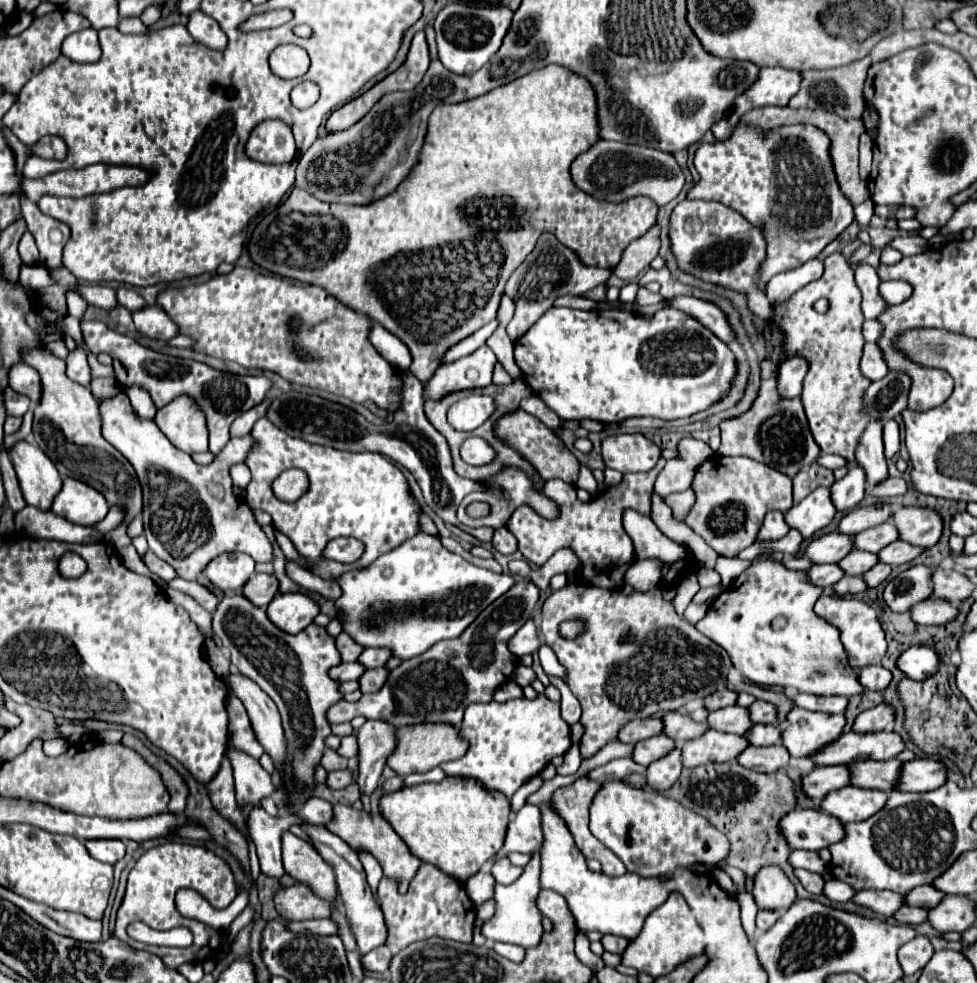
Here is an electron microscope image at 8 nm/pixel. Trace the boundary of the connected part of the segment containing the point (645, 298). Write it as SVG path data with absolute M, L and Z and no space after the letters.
M639 287L635 303L639 306L647 306L657 304L657 302L661 302L661 300L663 300L663 298L661 298L659 294L653 294L653 292L650 292L645 287Z

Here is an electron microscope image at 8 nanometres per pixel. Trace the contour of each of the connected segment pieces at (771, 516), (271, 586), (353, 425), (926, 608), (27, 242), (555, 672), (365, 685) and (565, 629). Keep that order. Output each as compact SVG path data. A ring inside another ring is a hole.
M771 510L771 512L767 512L767 516L763 520L763 528L761 528L757 540L783 538L787 532L789 532L789 526L785 524L785 514L777 512L777 510Z
M255 574L243 586L243 596L259 608L265 608L277 594L277 580L271 574Z
M411 372L405 374L405 400L401 412L394 414L394 422L385 426L373 426L369 424L363 416L355 414L349 408L343 408L335 402L301 394L301 392L285 392L279 394L271 400L271 406L267 408L267 420L273 422L279 430L287 432L289 436L303 438L311 444L321 444L321 446L331 446L337 450L353 450L353 452L379 452L401 466L405 466L409 472L413 472L427 506L443 520L449 524L459 526L461 530L469 532L481 542L491 542L493 530L491 528L467 528L463 526L455 512L459 502L465 498L465 494L481 490L483 486L479 482L461 478L453 472L451 464L451 454L449 446L445 444L445 438L427 422L423 414L423 400L421 400L421 382L411 376Z
M929 596L921 602L917 602L911 610L911 620L917 624L947 624L949 620L953 620L957 616L957 608L951 606L947 600L937 598L937 596Z
M25 232L25 234L21 236L19 254L21 254L23 264L39 264L39 252L37 252L35 240L33 240L33 236L31 236L29 232Z
M543 644L539 648L539 660L541 660L541 666L543 666L543 670L545 670L547 676L555 676L555 678L561 678L563 682L567 682L567 670L565 670L565 666L557 660L555 652L547 644Z
M375 668L375 670L365 670L363 676L359 678L359 690L365 692L379 692L381 686L385 684L385 676L387 676L387 668Z
M565 620L565 622L559 624L559 634L563 638L577 638L583 632L585 632L585 622L583 620Z

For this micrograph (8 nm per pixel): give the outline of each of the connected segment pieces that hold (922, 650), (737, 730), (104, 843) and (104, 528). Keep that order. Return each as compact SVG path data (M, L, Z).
M913 646L897 658L897 668L909 680L925 680L933 676L937 666L939 666L939 656L925 646Z
M727 706L721 710L715 710L707 718L709 728L719 732L743 735L745 730L751 728L749 712L741 706Z
M85 840L83 844L95 860L105 864L115 864L125 856L125 844L121 840Z
M109 508L109 514L105 516L105 520L101 520L101 524L95 524L95 528L105 534L109 532L109 528L117 528L117 524L121 524L121 510Z

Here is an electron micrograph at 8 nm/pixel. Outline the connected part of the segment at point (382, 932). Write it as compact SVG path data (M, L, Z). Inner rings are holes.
M303 824L303 830L305 834L311 838L315 850L321 854L321 858L335 870L335 876L337 876L337 888L339 888L339 898L341 898L341 904L345 908L345 914L347 914L347 920L349 920L349 926L351 926L351 932L357 940L357 946L361 950L361 954L365 952L371 952L373 948L379 948L383 944L387 944L387 922L385 922L385 916L383 916L383 910L379 906L379 902L375 900L375 894L373 890L369 888L367 884L367 878L365 878L365 870L355 854L355 850L345 842L341 840L339 836L331 834L325 826L317 826L317 824Z

